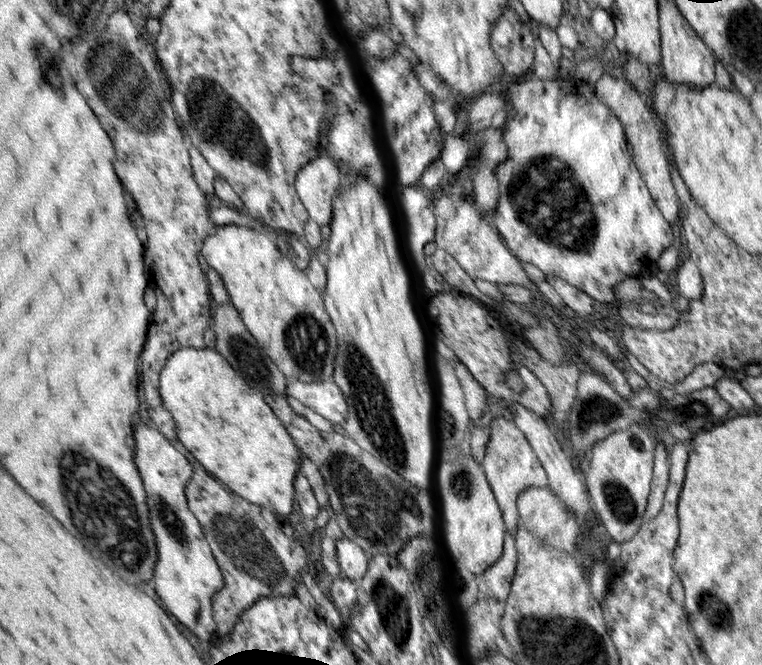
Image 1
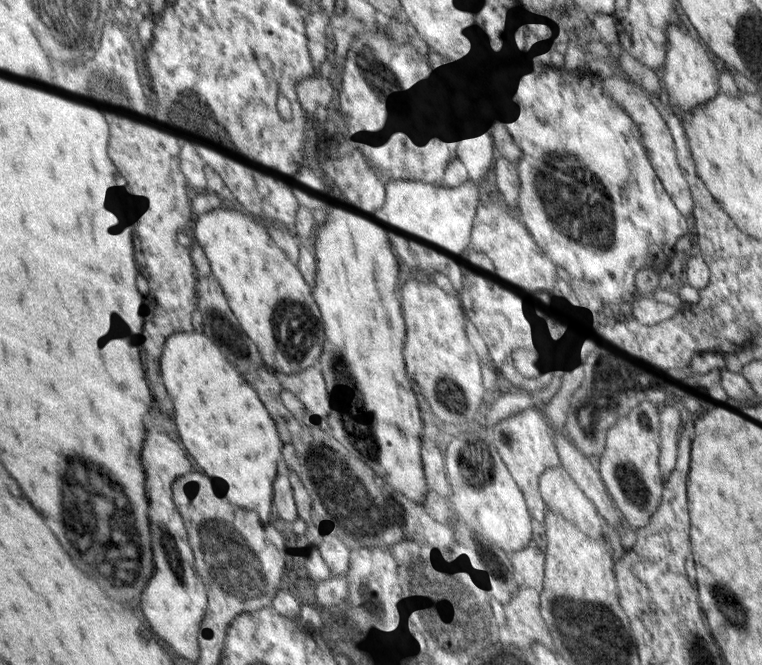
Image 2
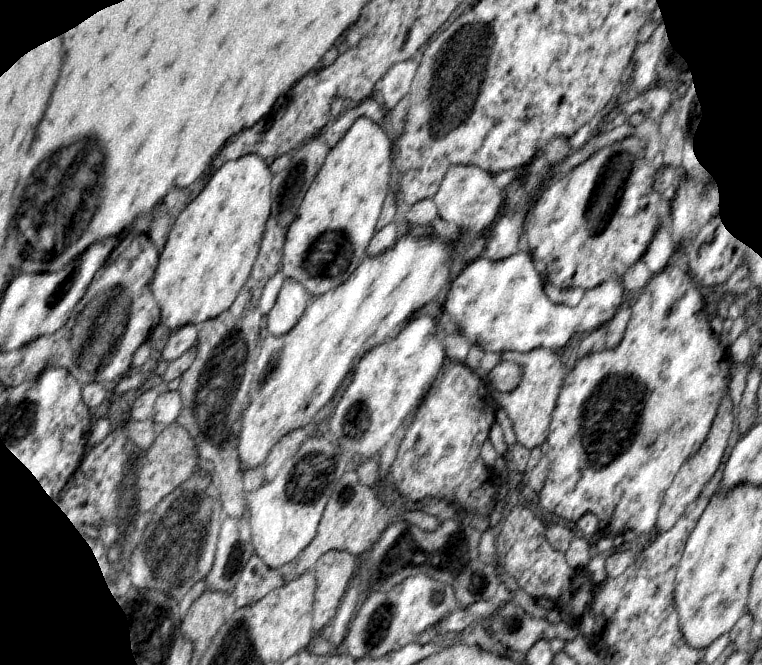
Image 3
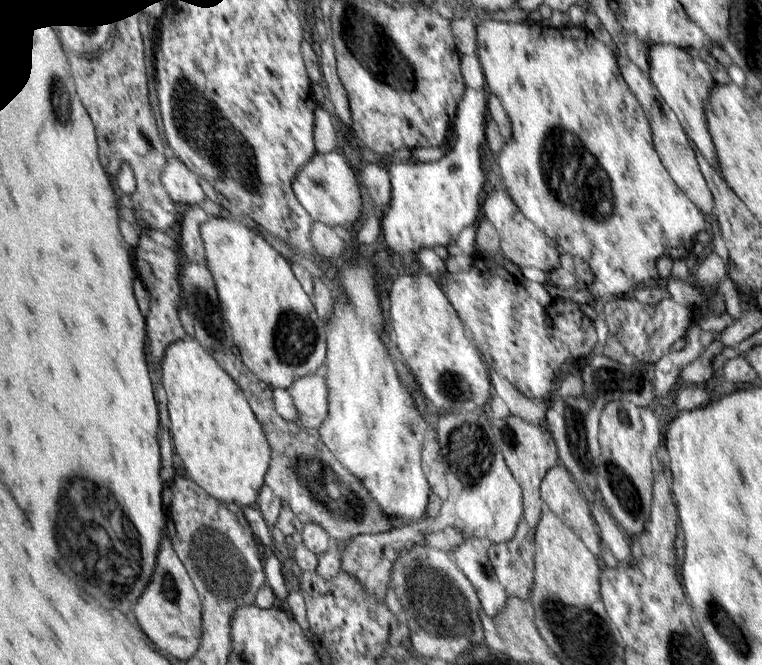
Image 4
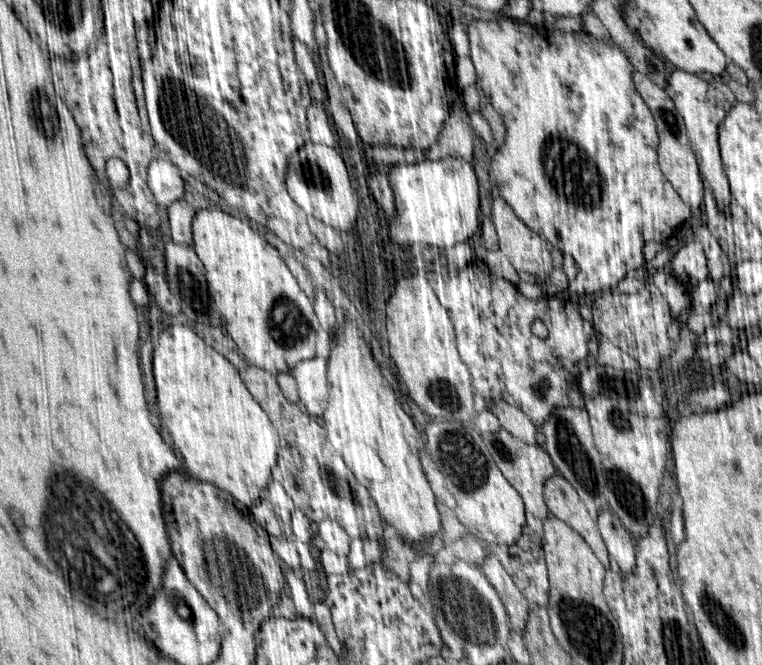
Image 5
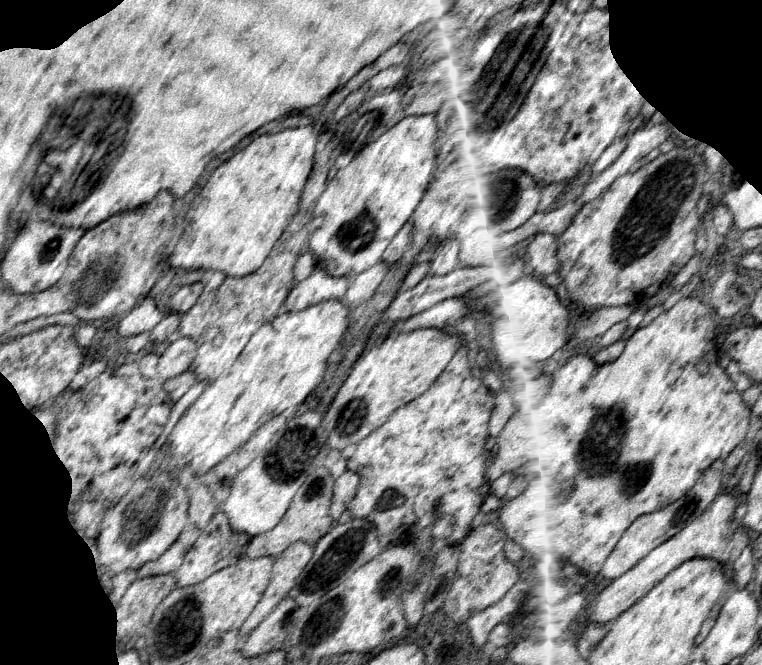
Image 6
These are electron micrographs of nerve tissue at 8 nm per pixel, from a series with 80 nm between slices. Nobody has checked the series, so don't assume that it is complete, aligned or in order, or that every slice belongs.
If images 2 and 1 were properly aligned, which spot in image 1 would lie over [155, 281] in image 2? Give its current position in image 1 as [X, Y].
[162, 291]

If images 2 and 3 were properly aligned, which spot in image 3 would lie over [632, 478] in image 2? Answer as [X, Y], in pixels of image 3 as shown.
[383, 624]

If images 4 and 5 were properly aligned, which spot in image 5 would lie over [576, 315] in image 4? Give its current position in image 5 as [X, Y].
[570, 320]

